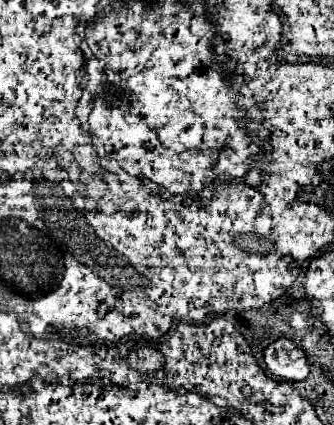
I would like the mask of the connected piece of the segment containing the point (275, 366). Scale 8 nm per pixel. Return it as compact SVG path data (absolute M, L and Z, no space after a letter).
M279 337L265 347L267 369L283 381L303 381L309 375L309 365L305 353L293 345L289 339Z

